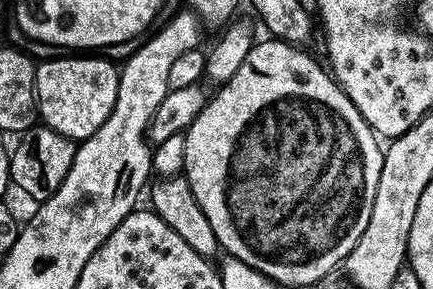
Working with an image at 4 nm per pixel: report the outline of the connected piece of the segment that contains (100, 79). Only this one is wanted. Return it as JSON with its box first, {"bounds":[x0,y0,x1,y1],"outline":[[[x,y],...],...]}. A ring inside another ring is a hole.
{"bounds":[35,56,119,140],"outline":[[[67,56],[39,62],[35,67],[35,104],[42,125],[61,136],[82,140],[93,136],[113,112],[119,87],[119,70],[103,56]]]}

